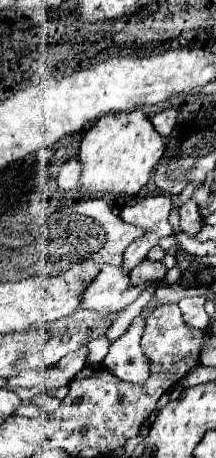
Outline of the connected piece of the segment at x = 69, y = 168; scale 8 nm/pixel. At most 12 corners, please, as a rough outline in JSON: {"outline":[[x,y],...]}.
{"outline":[[71,159],[61,167],[59,187],[79,189],[81,163]]}

